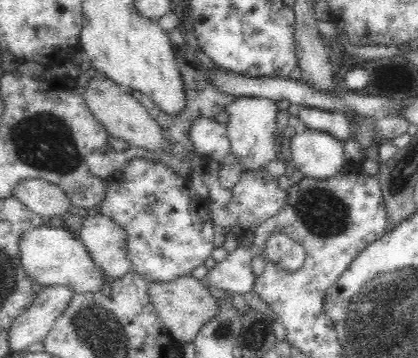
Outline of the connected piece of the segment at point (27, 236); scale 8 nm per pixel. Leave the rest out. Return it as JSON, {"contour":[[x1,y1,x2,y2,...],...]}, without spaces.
{"contour":[[40,225,21,234,17,244,19,257,26,274,39,287,65,285,73,288,75,294,98,294,108,291,108,280,103,278,102,271,94,264,84,243,71,230,61,227]]}

